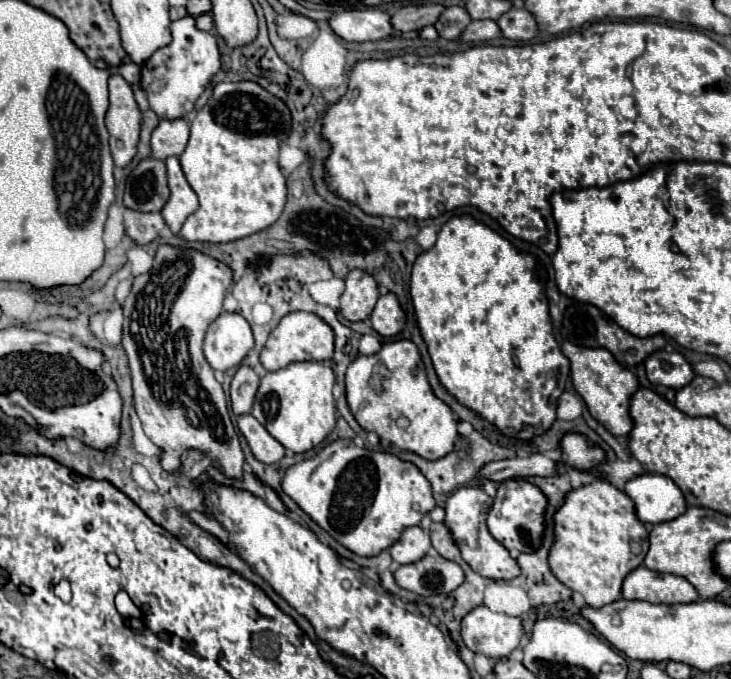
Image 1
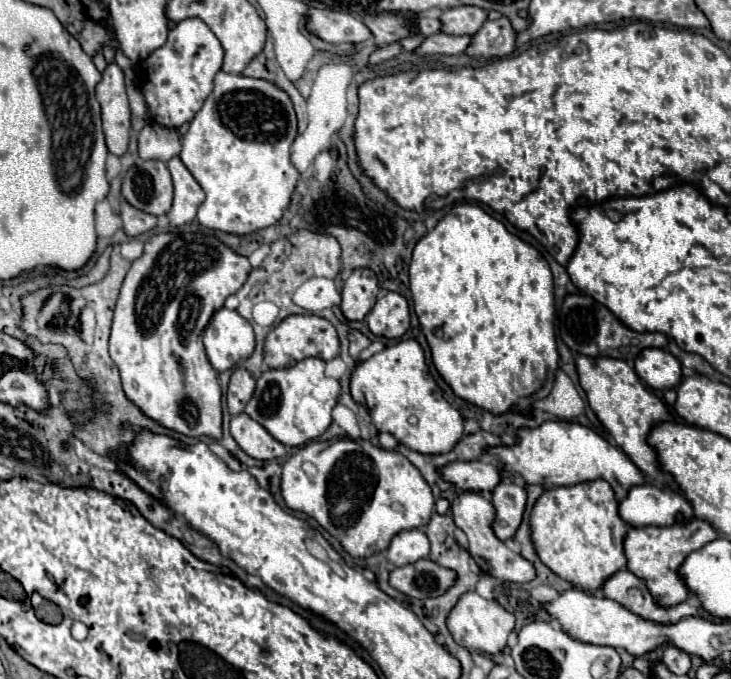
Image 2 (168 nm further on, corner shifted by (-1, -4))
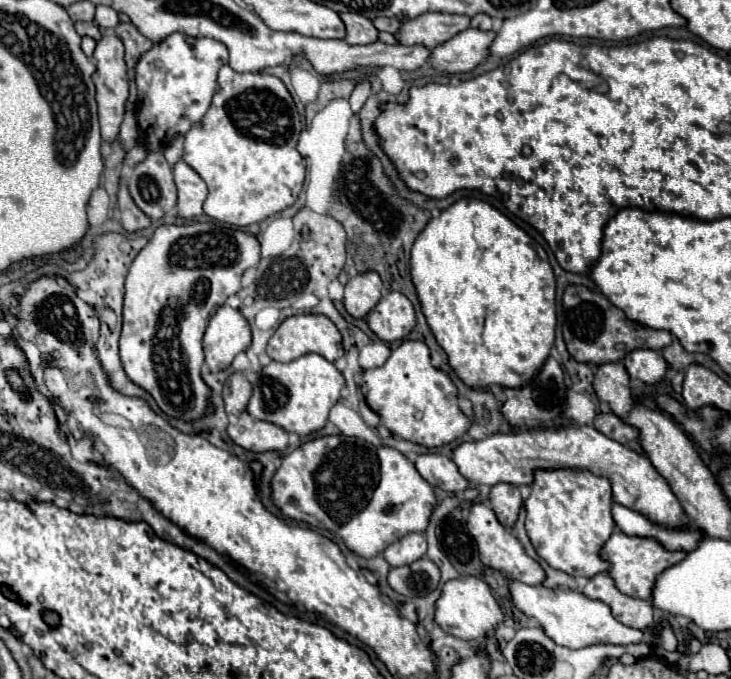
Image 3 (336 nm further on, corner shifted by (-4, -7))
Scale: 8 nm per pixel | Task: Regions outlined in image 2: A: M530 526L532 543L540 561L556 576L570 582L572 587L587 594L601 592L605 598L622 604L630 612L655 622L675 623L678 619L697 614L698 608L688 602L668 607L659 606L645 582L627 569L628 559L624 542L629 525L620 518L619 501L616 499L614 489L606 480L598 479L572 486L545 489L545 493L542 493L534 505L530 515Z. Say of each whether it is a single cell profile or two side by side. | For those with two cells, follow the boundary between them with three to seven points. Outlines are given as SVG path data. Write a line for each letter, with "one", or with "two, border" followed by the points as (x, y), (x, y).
A: two, border (626, 569), (622, 568), (614, 573), (601, 586), (600, 591)

